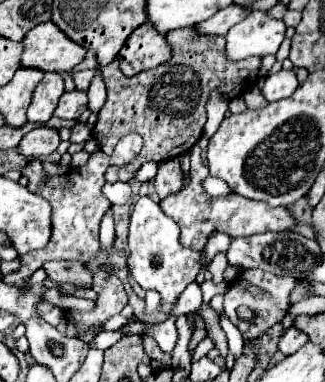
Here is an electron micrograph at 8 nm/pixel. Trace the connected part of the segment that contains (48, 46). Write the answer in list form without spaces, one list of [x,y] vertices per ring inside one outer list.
[[[52,20],[32,28],[22,44],[22,66],[40,68],[44,72],[56,70],[68,74],[88,52],[84,46],[76,46],[76,42],[72,42]]]

